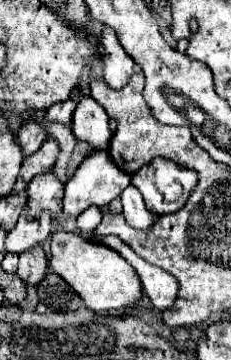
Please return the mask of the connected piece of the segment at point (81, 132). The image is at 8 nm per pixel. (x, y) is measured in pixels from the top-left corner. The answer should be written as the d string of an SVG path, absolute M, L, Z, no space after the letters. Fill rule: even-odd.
M81 95L77 99L71 129L77 139L87 141L91 147L109 147L111 131L107 111L89 95Z

